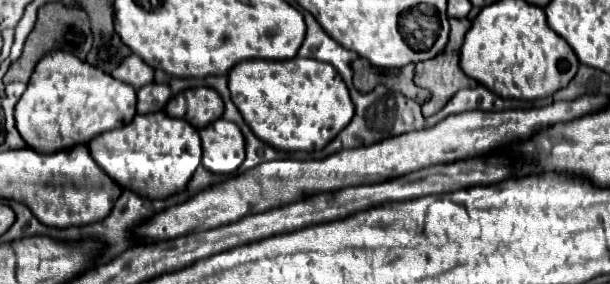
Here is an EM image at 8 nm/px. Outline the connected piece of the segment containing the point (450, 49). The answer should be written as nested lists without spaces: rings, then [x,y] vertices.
[[[450,18],[450,40],[444,48],[444,52],[440,52],[440,56],[432,58],[432,60],[426,60],[426,62],[420,62],[416,64],[416,72],[414,72],[414,84],[420,86],[420,88],[428,88],[432,92],[432,98],[422,106],[422,114],[428,118],[436,112],[440,112],[440,108],[444,108],[444,104],[462,88],[474,88],[478,82],[470,76],[466,76],[460,68],[460,46],[464,42],[464,34],[468,32],[470,28],[470,22],[464,18],[464,20],[454,20]]]

